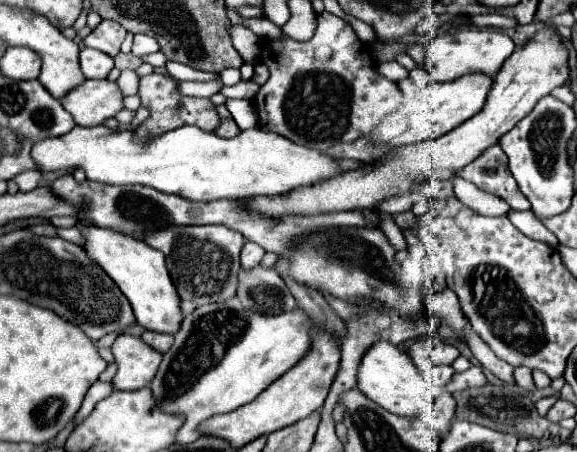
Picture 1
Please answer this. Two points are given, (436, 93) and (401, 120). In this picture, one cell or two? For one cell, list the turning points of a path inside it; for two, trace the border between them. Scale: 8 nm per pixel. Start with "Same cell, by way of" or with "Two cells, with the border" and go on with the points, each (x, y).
Same cell, by way of (428, 98)

